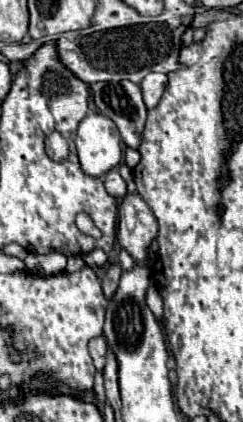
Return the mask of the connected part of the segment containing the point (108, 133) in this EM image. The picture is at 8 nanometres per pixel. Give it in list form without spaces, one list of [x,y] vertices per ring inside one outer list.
[[[88,114],[76,136],[76,150],[80,166],[86,174],[98,178],[122,162],[120,132],[116,124],[102,114]]]

